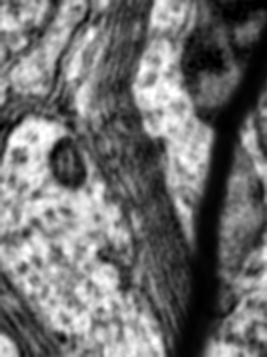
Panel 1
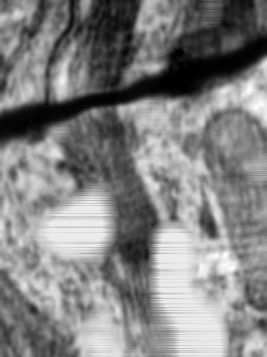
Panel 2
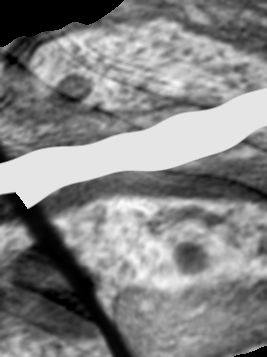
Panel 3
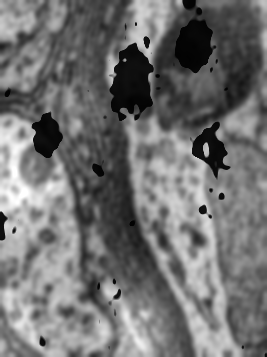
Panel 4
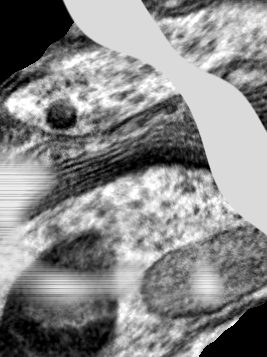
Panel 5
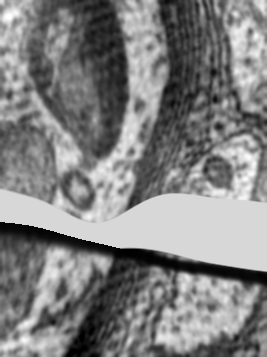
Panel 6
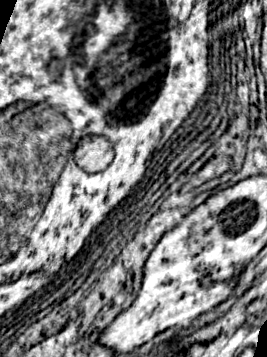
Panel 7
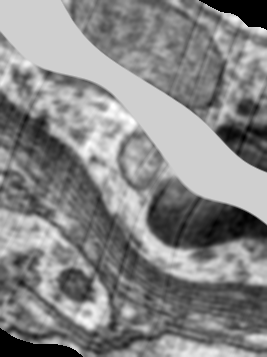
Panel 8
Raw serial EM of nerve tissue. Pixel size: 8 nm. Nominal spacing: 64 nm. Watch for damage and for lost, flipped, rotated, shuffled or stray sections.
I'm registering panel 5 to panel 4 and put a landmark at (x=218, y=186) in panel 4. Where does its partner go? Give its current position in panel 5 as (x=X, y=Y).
(x=174, y=264)

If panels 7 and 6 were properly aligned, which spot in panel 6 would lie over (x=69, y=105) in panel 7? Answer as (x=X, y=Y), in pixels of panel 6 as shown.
(x=46, y=127)

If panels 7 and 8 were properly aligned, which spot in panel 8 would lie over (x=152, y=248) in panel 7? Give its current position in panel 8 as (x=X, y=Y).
(x=48, y=217)

